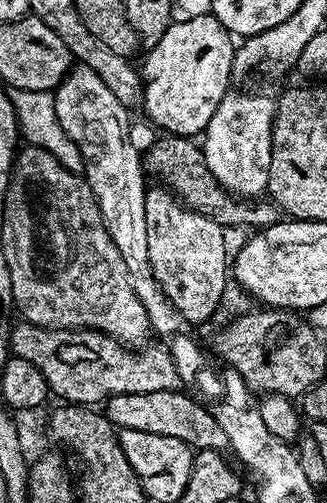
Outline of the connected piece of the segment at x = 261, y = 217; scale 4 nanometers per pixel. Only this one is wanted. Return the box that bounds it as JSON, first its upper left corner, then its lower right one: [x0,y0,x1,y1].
[151,135,280,227]

